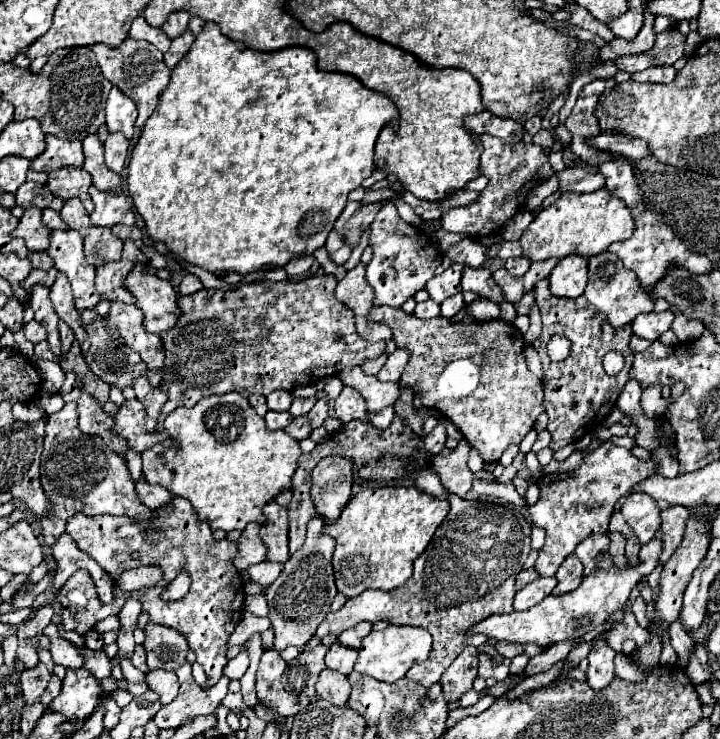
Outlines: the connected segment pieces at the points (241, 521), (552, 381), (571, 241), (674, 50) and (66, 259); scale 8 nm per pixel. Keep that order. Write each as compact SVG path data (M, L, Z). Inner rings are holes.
M228 392L222 396L206 396L192 408L176 408L166 416L164 430L168 436L176 436L178 448L166 448L166 446L152 446L150 450L142 452L142 476L150 484L158 484L172 492L174 496L186 498L198 520L206 522L212 530L242 530L248 522L262 524L266 518L262 514L262 506L274 496L290 488L292 474L298 466L300 448L294 438L290 438L286 432L272 432L266 428L264 418L256 414L256 410L248 404L244 396L238 392Z
M546 278L538 280L534 286L536 304L542 314L542 334L540 334L540 360L544 370L544 412L548 414L548 432L552 434L550 450L556 452L568 444L574 444L582 436L594 432L602 426L602 420L614 410L618 394L622 392L628 380L628 368L632 364L632 352L628 350L628 340L632 336L630 326L622 326L622 330L614 330L602 314L586 302L584 296L578 298L558 298L552 296L546 284ZM552 334L562 334L572 342L572 352L562 362L552 362L546 354L546 344ZM610 352L622 352L626 368L622 368L616 376L608 376L602 368L602 358Z
M598 190L598 194L562 194L550 208L544 208L528 224L520 238L520 244L524 256L530 258L530 262L564 258L570 254L592 258L606 252L612 242L630 238L632 230L634 220L628 206L620 198L610 196L608 190Z
M678 28L666 30L656 36L656 42L648 52L642 52L636 56L622 56L614 60L614 64L618 66L618 70L626 70L630 74L642 72L646 68L660 66L660 64L674 64L678 58L682 58L684 40L686 36L682 36Z
M52 230L50 232L50 248L56 270L64 272L72 284L76 310L94 308L100 302L100 294L94 288L96 268L86 262L82 250L82 236L76 230Z

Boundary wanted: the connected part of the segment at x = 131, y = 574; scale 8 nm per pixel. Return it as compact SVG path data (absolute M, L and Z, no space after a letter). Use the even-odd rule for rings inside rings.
M150 564L150 566L138 566L138 568L132 568L132 570L124 570L120 574L118 580L114 580L114 584L124 590L124 592L140 592L140 590L150 590L154 588L160 580L162 580L164 572L160 566L156 564Z

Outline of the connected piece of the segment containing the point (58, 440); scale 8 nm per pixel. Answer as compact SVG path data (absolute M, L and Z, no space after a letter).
M68 402L60 412L50 414L48 416L48 424L46 424L46 438L44 438L44 452L42 452L42 462L40 462L40 480L42 480L42 488L48 496L48 500L52 502L50 514L41 518L42 534L46 544L54 544L56 536L64 532L64 520L82 512L88 516L94 514L126 514L126 516L140 516L144 520L142 528L148 526L150 520L150 510L146 506L140 504L140 500L136 498L134 492L134 480L128 472L126 460L116 454L114 450L110 450L104 440L100 436L90 436L84 434L78 428L78 410L74 406L74 402Z

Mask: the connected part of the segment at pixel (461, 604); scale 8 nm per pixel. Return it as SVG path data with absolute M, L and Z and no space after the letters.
M456 494L446 498L450 512L438 526L426 550L416 558L414 574L410 580L392 592L364 590L356 598L348 598L342 610L326 614L314 638L328 634L338 636L358 622L388 620L390 624L410 624L426 628L434 642L426 662L412 666L406 672L408 680L422 686L432 686L440 680L442 672L462 652L464 646L480 646L484 636L466 636L466 630L476 622L498 612L512 612L512 598L516 594L514 580L530 554L530 528L532 524L512 504L462 500Z

